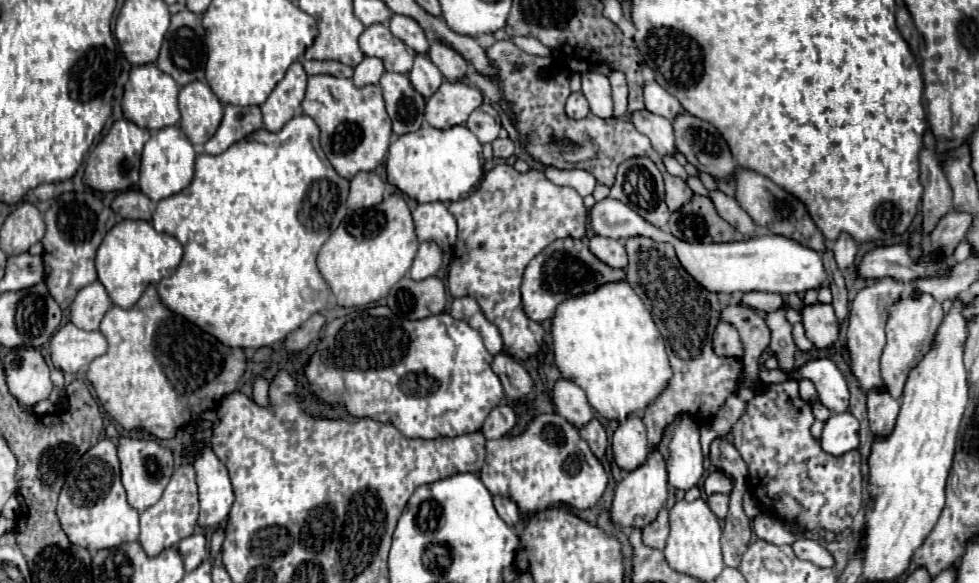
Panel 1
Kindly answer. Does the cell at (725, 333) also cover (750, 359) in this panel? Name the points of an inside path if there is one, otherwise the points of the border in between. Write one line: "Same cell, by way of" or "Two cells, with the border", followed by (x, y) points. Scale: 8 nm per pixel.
Two cells, with the border (721, 320), (731, 323), (738, 330), (738, 333), (740, 334), (740, 339), (742, 340), (744, 346), (744, 356), (742, 357), (742, 360)

